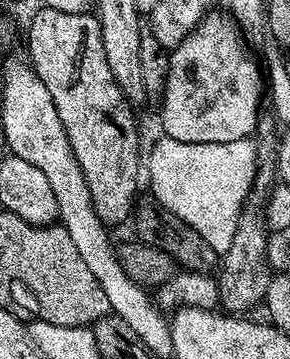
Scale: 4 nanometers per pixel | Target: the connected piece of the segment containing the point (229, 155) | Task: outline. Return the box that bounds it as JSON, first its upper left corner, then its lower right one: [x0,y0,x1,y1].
[145,139,260,255]

